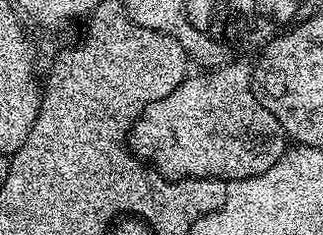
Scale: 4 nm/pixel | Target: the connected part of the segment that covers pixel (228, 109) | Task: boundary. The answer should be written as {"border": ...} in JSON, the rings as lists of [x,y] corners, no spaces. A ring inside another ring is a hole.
{"border":[[[228,60],[222,66],[206,72],[192,73],[169,96],[147,103],[139,119],[131,125],[129,149],[136,158],[150,164],[162,177],[220,178],[223,182],[245,180],[269,172],[273,164],[283,159],[289,149],[287,133],[281,128],[277,116],[257,100],[251,87],[252,63]]]}

